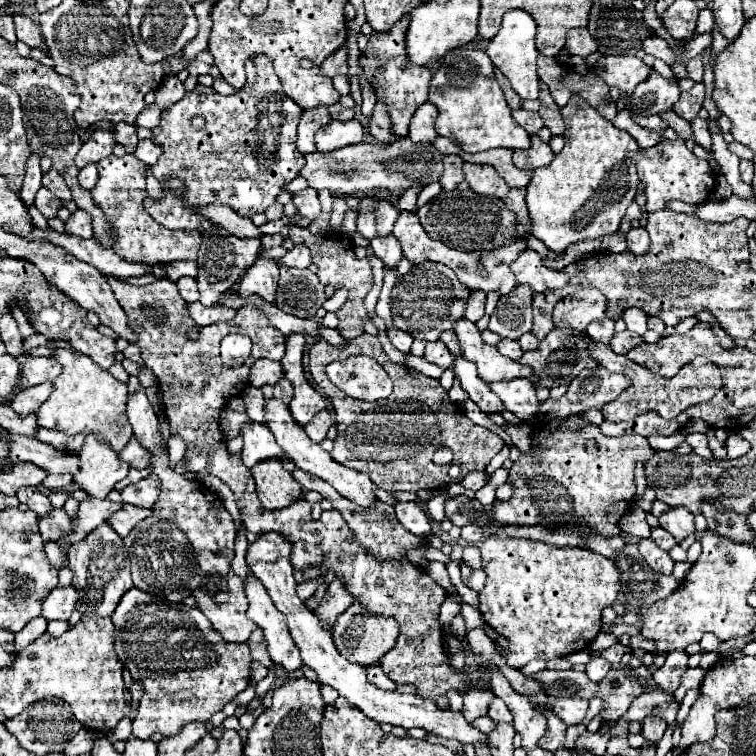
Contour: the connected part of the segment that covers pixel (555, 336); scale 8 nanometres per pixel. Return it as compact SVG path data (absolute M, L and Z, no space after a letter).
M553 327L543 341L539 341L539 347L535 351L527 351L521 357L521 363L531 365L533 371L539 377L539 383L545 387L559 387L559 385L569 385L571 379L579 375L581 369L595 369L599 363L587 355L587 343L583 343L583 331L575 331L571 327Z

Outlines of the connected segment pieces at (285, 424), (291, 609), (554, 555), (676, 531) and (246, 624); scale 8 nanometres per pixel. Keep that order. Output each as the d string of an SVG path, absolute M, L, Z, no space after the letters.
M271 399L271 401L265 401L265 409L267 409L267 427L271 429L271 433L275 435L279 447L287 453L287 457L303 471L327 481L335 491L339 491L343 497L351 499L353 503L361 505L361 507L367 507L371 505L377 497L373 493L373 483L371 479L365 475L365 473L359 473L359 471L353 471L349 467L343 467L341 463L335 463L335 459L331 459L331 455L327 451L321 449L321 445L313 443L305 429L299 427L299 423L295 423L295 419L291 419L291 411L289 407L283 403L283 401L277 401L277 399Z
M267 533L267 535L261 535L255 543L249 543L247 565L251 567L253 575L259 577L261 583L267 587L275 607L285 613L291 637L293 637L293 641L297 643L297 647L301 651L301 659L303 659L303 663L307 667L311 667L317 673L319 683L337 689L341 697L345 697L349 703L355 703L355 707L359 707L365 715L369 715L377 723L401 725L405 729L423 727L429 733L435 733L439 737L457 739L461 743L471 743L471 745L487 743L487 735L481 733L479 729L475 729L473 725L469 725L463 719L463 713L461 713L463 697L461 695L449 693L449 703L451 703L449 709L439 709L433 701L419 699L417 695L401 695L401 693L395 693L395 691L377 689L375 685L371 685L367 681L363 667L343 659L343 655L339 655L339 651L335 651L335 643L333 643L331 631L325 631L321 627L321 623L313 615L313 611L309 611L305 607L305 603L295 593L297 581L293 577L293 567L291 567L291 543L287 543L287 539L283 539L283 535Z
M497 535L483 539L479 549L483 571L487 573L487 583L479 593L479 611L487 625L507 637L507 663L515 669L524 667L531 659L555 659L585 649L601 631L601 611L615 601L621 589L621 571L617 571L617 565L587 549L559 549L531 539L499 539Z
M671 507L669 511L665 511L659 517L659 525L667 531L671 531L671 535L675 535L675 539L681 543L687 535L695 533L695 525L693 525L693 515L685 509L685 507Z
M229 573L227 583L229 583L227 603L221 603L221 605L215 603L209 593L193 593L193 595L197 599L197 607L205 613L213 629L219 631L225 641L245 643L257 627L245 615L247 595L243 591L243 579L239 579L235 573Z

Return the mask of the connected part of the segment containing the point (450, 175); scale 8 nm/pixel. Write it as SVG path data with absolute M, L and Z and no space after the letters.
M445 155L443 165L445 165L445 171L443 171L439 183L443 185L443 189L451 191L463 181L463 159L459 155Z

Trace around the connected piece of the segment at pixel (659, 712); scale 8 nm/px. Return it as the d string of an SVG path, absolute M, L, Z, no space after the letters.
M671 701L671 703L661 703L661 705L657 705L657 707L653 709L653 715L665 719L667 723L673 723L673 721L675 721L675 715L677 715L677 709L679 709L679 705L677 705L675 701Z

